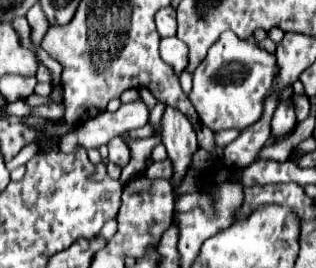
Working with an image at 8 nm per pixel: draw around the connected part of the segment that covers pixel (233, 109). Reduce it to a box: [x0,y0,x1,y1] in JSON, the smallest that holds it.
[190,31,276,131]

